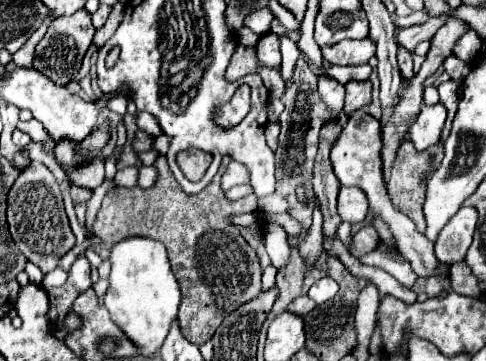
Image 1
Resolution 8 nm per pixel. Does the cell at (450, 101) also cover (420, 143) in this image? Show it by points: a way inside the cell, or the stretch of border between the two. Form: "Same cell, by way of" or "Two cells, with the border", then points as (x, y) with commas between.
Two cells, with the border (439, 102), (442, 103), (442, 105), (444, 105), (444, 107), (446, 107), (447, 110), (447, 118), (440, 137), (441, 141)

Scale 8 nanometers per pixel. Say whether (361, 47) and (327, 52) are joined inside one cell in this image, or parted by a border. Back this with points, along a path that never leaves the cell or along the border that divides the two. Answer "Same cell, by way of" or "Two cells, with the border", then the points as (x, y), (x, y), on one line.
Same cell, by way of (344, 47)

